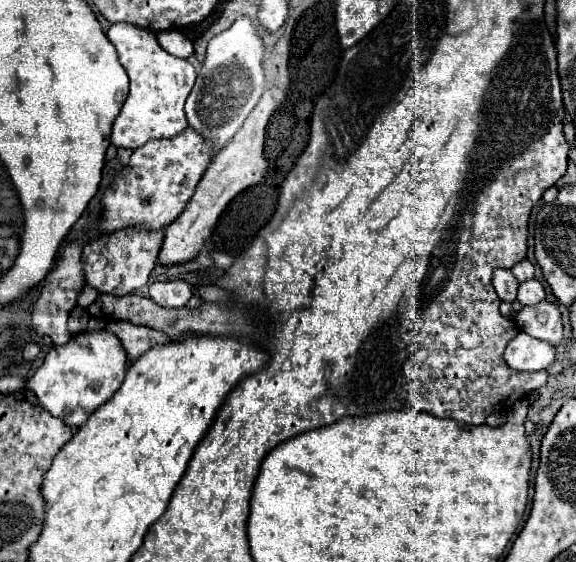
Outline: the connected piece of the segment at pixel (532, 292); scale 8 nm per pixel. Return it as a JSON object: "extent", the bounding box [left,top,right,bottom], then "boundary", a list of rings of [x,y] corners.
{"extent":[517,278,545,306],"boundary":[[[535,278],[521,282],[519,284],[519,292],[517,292],[517,300],[523,306],[531,306],[531,304],[539,304],[545,300],[545,290],[541,286],[541,282],[537,282]]]}

